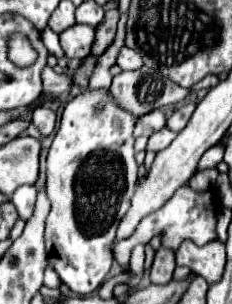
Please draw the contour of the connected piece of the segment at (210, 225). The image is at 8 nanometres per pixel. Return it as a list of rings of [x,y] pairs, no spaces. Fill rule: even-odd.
[[[182,186],[180,190],[176,190],[176,194],[160,210],[148,214],[138,224],[136,232],[130,238],[126,238],[126,240],[122,240],[122,242],[116,244],[114,258],[118,260],[120,268],[122,270],[128,268],[130,254],[132,254],[132,248],[136,244],[148,244],[150,238],[156,236],[156,234],[162,234],[162,246],[166,246],[170,250],[176,250],[180,246],[180,242],[186,240],[186,238],[190,238],[198,246],[214,240],[216,238],[216,232],[214,232],[214,226],[216,226],[216,206],[212,204],[212,198],[214,198],[214,192],[210,192],[210,190],[206,194],[204,192],[202,194],[200,192],[194,192],[190,186]]]

